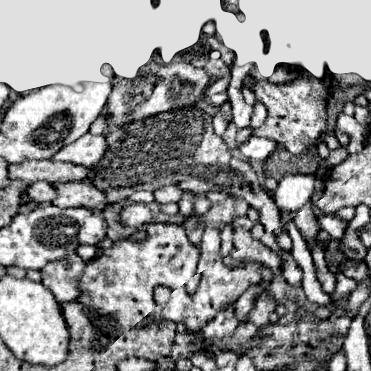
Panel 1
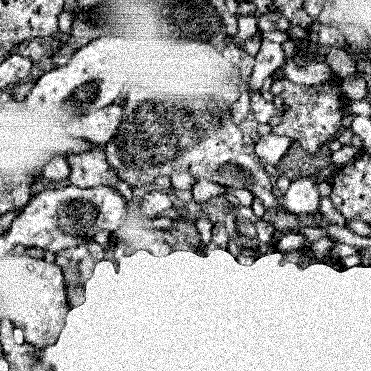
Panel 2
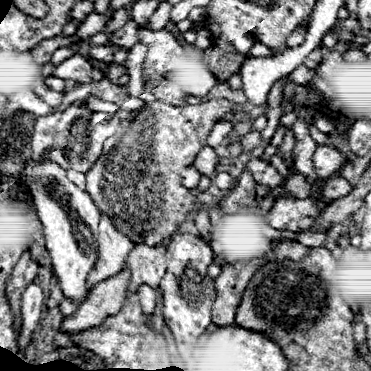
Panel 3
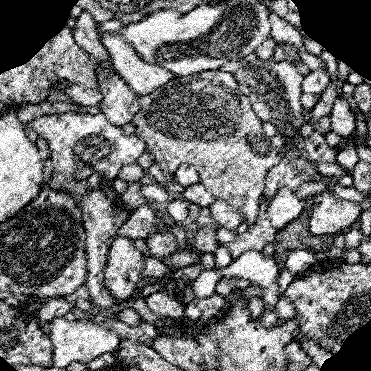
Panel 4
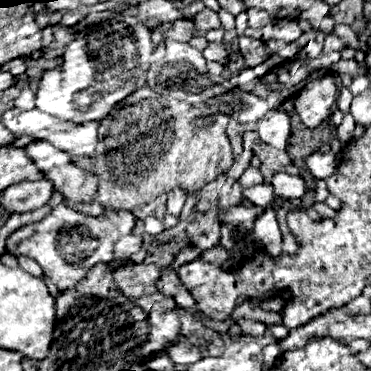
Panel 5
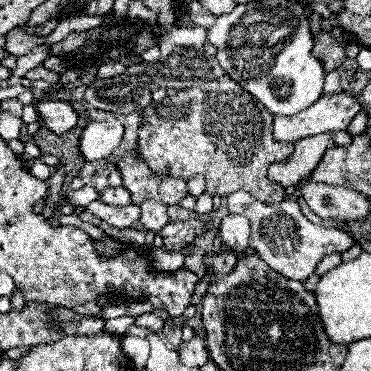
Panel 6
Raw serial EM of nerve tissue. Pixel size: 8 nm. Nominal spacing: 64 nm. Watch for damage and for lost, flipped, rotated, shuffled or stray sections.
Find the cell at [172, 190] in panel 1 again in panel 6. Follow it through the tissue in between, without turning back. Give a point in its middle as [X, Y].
[196, 185]

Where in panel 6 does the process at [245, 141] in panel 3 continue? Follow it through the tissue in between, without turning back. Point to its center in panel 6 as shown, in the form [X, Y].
[154, 217]

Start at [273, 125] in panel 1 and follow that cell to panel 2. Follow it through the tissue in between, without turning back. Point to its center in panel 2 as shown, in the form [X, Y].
[312, 117]

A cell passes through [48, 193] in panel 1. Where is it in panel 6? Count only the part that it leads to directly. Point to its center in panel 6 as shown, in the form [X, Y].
[326, 201]

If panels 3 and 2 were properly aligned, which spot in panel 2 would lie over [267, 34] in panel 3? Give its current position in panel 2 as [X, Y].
[339, 196]

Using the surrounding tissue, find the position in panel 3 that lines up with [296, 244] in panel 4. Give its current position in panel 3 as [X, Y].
[229, 53]

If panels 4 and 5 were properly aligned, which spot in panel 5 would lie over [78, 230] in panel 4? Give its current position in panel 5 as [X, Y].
[116, 304]

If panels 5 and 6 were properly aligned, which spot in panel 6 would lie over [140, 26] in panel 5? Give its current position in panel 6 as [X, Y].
[231, 20]

